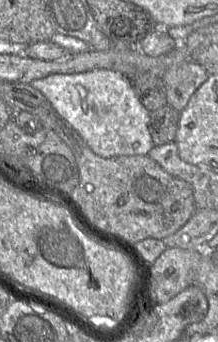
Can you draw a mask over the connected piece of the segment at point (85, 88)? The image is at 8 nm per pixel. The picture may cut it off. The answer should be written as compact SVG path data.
M95 69L78 74L52 74L37 79L30 85L40 91L64 119L101 158L119 156L147 156L154 147L149 133L150 113L139 100L132 83L121 73L108 69Z

